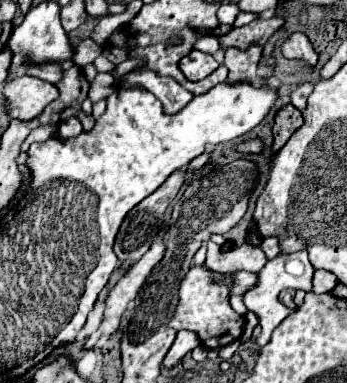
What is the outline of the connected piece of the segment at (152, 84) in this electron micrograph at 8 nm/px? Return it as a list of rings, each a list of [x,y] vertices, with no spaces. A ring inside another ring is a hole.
[[[136,70],[136,72],[126,72],[120,76],[122,82],[128,84],[138,84],[144,90],[152,92],[158,100],[162,100],[164,112],[178,112],[180,108],[184,108],[184,104],[188,104],[188,100],[192,100],[192,92],[188,92],[186,88],[182,88],[174,78],[170,76],[160,76],[154,70]]]

